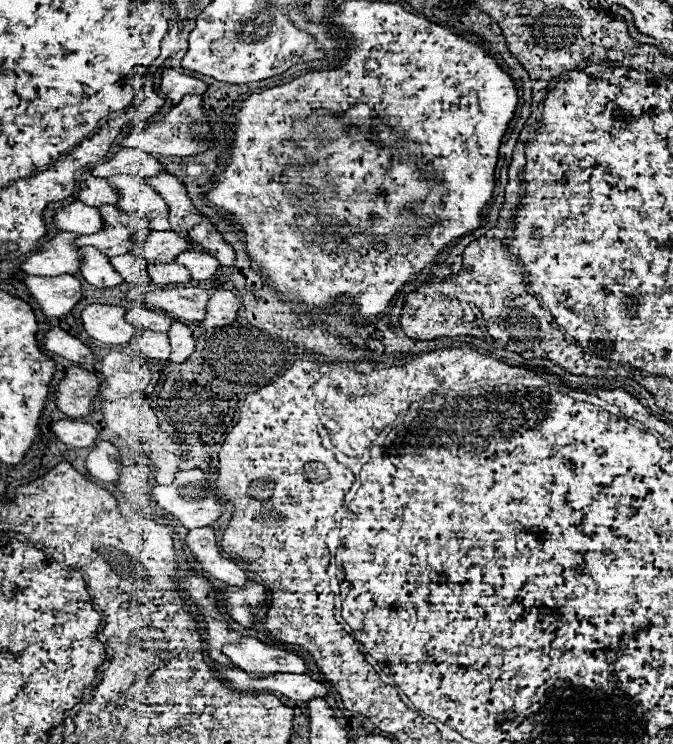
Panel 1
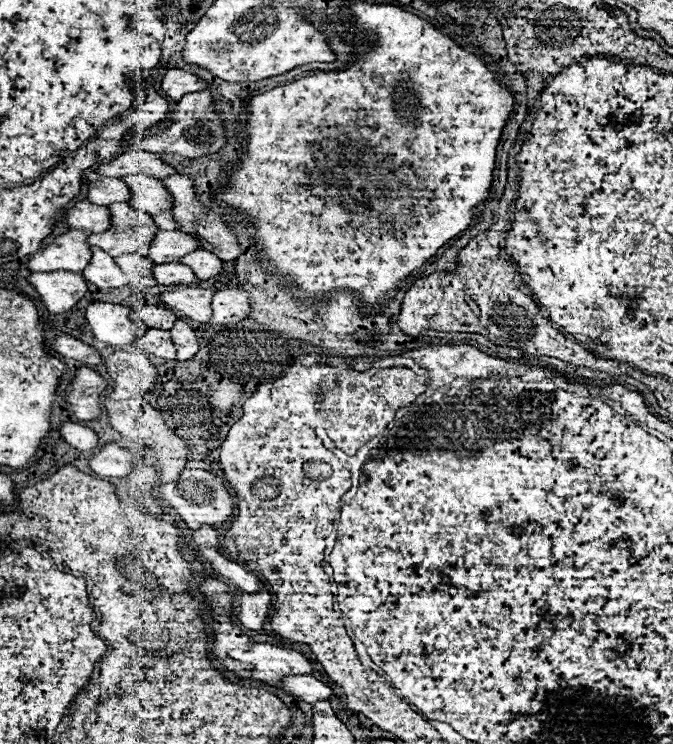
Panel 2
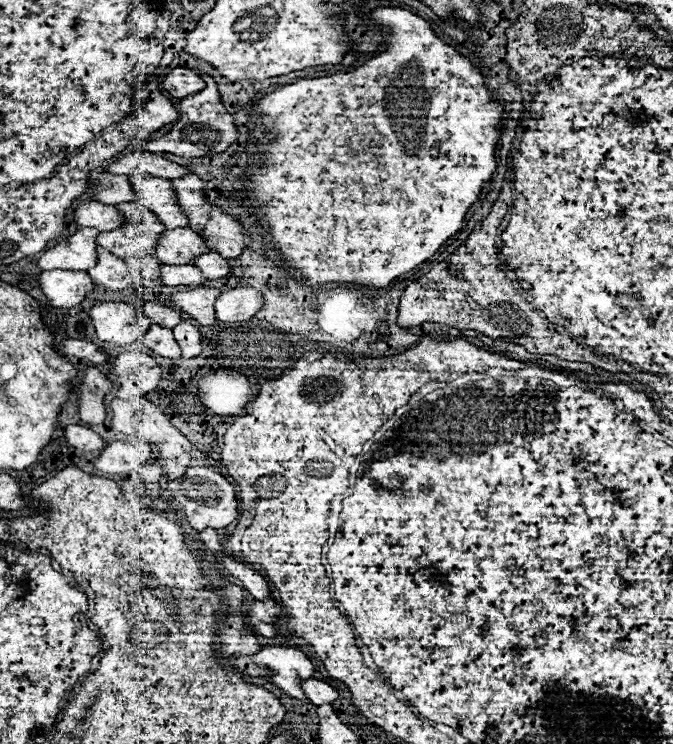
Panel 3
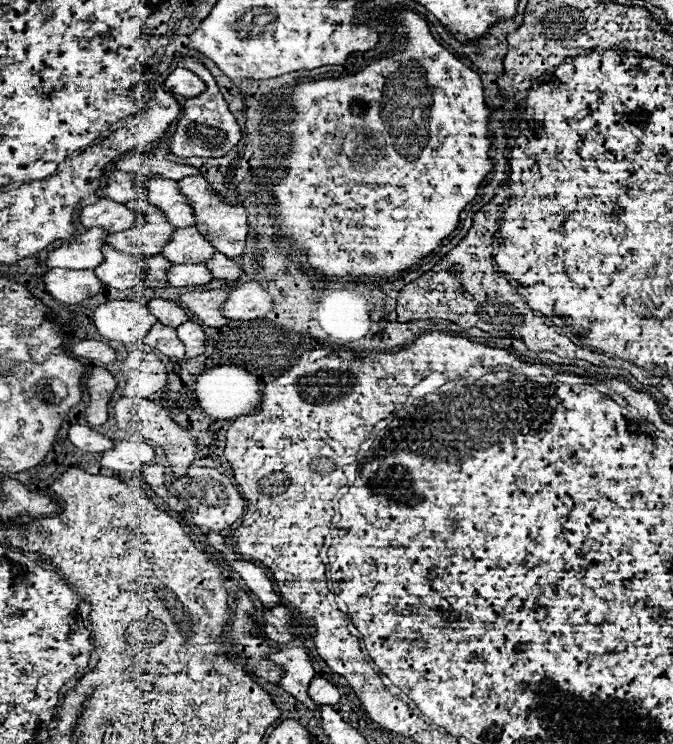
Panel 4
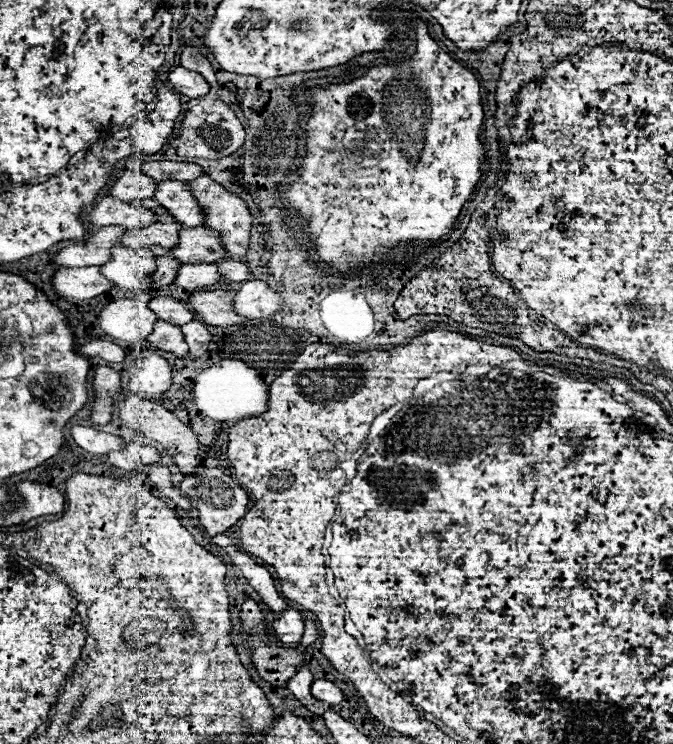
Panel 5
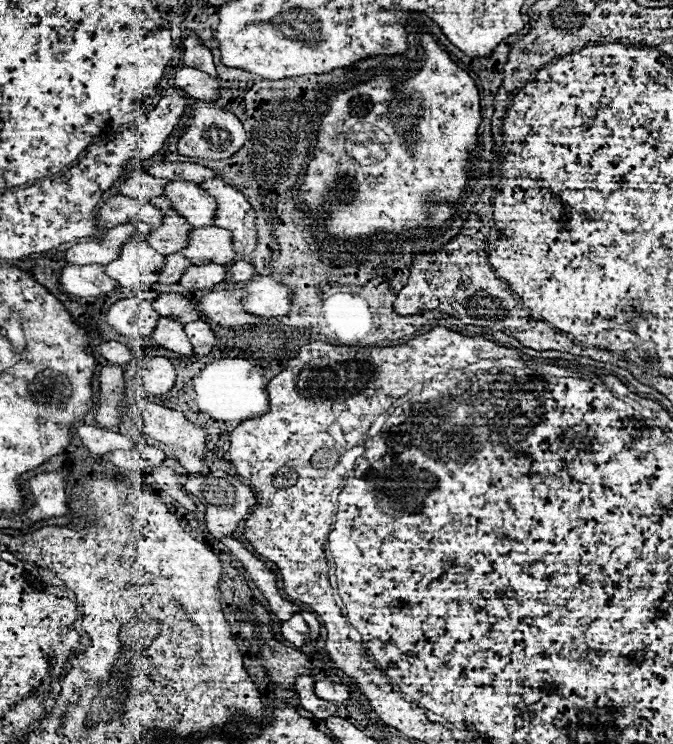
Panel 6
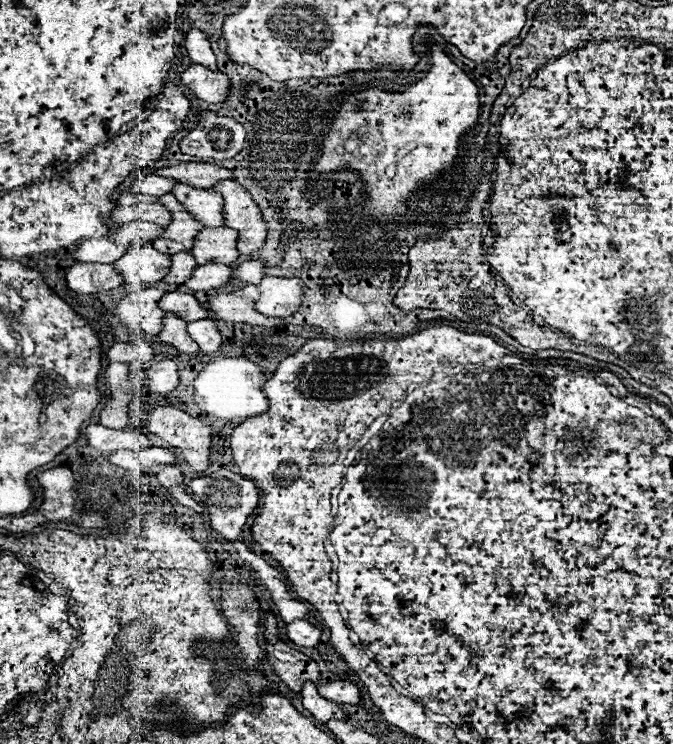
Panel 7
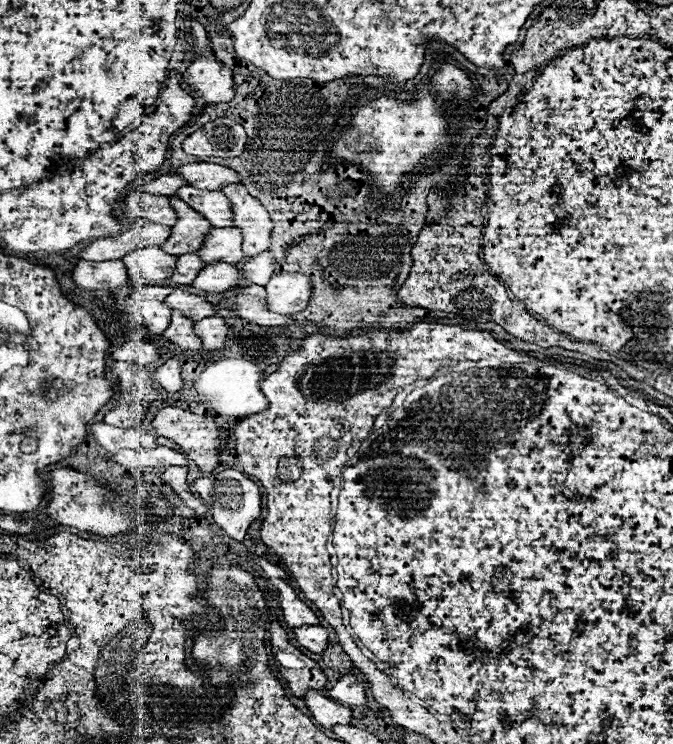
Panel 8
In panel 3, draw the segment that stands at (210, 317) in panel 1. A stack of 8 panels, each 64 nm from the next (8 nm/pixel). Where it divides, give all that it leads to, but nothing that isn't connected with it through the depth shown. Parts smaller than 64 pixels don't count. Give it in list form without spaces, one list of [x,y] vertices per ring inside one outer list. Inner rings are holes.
[[[250,286],[232,288],[216,300],[216,318],[222,322],[244,322],[264,306],[264,296]]]

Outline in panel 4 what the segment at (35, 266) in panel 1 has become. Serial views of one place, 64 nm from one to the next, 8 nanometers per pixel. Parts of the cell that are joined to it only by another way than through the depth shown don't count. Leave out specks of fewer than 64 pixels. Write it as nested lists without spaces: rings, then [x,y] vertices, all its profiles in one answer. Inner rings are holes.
[[[88,228],[76,240],[66,242],[64,246],[50,252],[46,264],[50,268],[68,268],[68,270],[86,270],[102,264],[104,254],[102,246],[106,244],[106,236],[112,232],[106,228]]]

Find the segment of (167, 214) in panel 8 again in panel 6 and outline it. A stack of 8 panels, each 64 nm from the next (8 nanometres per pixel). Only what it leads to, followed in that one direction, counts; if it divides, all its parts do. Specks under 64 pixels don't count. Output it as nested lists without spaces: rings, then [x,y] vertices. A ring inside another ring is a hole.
[[[112,196],[106,200],[106,204],[100,208],[98,220],[104,224],[128,224],[128,222],[146,222],[152,226],[160,226],[160,220],[164,220],[164,212],[160,208],[152,208],[148,200],[132,200],[130,196]]]

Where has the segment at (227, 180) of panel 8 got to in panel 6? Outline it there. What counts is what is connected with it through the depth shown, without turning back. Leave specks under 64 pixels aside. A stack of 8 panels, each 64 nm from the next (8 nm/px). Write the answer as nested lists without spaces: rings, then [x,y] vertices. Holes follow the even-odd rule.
[[[162,162],[156,166],[148,166],[146,170],[154,178],[184,180],[184,182],[194,182],[194,184],[202,184],[204,180],[218,178],[218,172],[214,168],[206,168],[192,162]]]

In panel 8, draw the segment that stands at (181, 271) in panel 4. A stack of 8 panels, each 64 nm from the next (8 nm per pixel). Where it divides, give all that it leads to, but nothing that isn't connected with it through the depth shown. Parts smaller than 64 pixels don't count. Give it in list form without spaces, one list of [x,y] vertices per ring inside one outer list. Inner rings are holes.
[[[220,262],[220,264],[208,264],[194,280],[192,288],[202,290],[202,292],[226,292],[234,286],[238,286],[238,282],[242,280],[240,276],[240,268]]]

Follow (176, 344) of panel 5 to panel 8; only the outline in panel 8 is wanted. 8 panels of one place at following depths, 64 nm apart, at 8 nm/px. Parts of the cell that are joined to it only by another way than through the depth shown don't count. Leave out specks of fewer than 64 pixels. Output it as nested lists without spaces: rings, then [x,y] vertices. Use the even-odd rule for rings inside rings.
[[[174,312],[172,314],[172,320],[170,320],[170,326],[166,328],[164,336],[170,342],[174,342],[180,348],[184,348],[184,350],[198,352],[198,350],[202,350],[202,340],[200,340],[200,336],[196,336],[194,324],[196,322],[194,320],[188,320],[186,316],[182,316],[182,312]]]

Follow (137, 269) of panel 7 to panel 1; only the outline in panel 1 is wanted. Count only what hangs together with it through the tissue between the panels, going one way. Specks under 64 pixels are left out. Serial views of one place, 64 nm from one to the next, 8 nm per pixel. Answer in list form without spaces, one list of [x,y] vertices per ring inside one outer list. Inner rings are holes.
[[[82,248],[80,252],[84,256],[84,264],[80,268],[80,274],[88,284],[92,284],[96,288],[112,288],[112,286],[124,284],[122,276],[110,264],[108,256],[104,256],[100,250]]]

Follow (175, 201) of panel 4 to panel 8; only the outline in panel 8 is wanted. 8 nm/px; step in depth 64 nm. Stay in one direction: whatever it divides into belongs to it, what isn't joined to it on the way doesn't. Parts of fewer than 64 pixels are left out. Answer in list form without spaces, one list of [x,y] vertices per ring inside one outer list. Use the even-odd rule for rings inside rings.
[[[192,186],[180,188],[176,194],[180,200],[184,200],[190,208],[196,212],[204,214],[204,218],[214,226],[214,228],[230,228],[232,224],[232,204],[224,196],[224,192],[204,192]]]

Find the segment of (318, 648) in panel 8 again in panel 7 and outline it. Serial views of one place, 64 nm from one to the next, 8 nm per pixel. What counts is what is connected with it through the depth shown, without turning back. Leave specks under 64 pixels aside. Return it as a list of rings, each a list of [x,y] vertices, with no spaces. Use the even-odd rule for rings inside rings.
[[[298,620],[294,624],[288,624],[286,630],[288,630],[286,632],[288,640],[292,640],[294,644],[304,646],[304,648],[318,648],[320,638],[322,638],[322,630],[318,626],[312,626],[306,620]]]

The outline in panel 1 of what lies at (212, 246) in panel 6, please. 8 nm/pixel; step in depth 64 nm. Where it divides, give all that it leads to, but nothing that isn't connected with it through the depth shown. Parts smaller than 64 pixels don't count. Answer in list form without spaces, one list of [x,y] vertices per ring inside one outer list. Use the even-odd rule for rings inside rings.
[[[168,230],[168,232],[148,234],[146,242],[138,246],[134,254],[150,264],[166,264],[166,262],[174,262],[180,252],[188,252],[188,250],[192,250],[190,240],[184,240],[180,234]]]

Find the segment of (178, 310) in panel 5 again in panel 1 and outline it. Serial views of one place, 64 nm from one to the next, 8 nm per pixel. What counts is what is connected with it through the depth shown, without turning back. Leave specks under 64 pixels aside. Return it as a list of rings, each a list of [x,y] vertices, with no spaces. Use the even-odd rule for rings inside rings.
[[[134,306],[126,312],[126,318],[130,324],[138,328],[148,328],[154,332],[168,332],[172,326],[174,318],[170,318],[166,312],[154,310],[154,308],[144,308],[144,306]]]

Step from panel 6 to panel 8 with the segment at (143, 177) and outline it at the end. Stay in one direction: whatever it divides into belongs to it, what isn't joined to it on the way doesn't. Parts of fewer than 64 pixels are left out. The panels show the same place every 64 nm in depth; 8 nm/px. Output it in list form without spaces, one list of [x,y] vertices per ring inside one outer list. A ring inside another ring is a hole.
[[[164,174],[164,176],[158,176],[156,180],[148,182],[144,186],[146,192],[150,194],[162,194],[162,196],[174,196],[178,192],[178,188],[182,188],[184,184],[188,184],[182,176],[172,176],[172,174]]]

